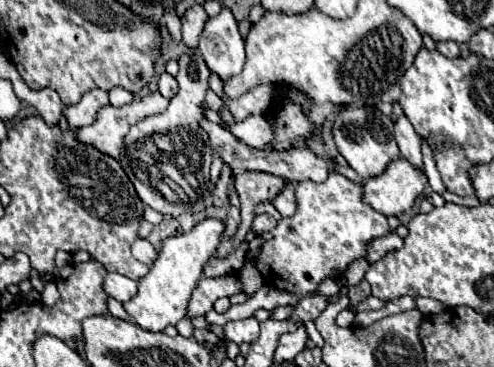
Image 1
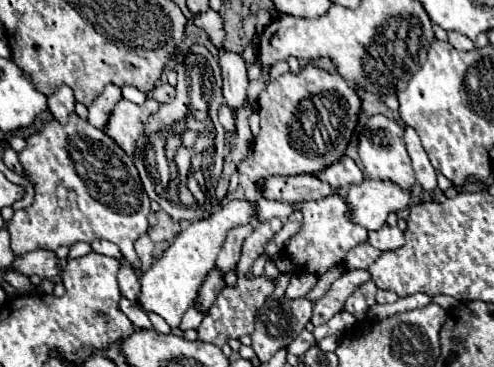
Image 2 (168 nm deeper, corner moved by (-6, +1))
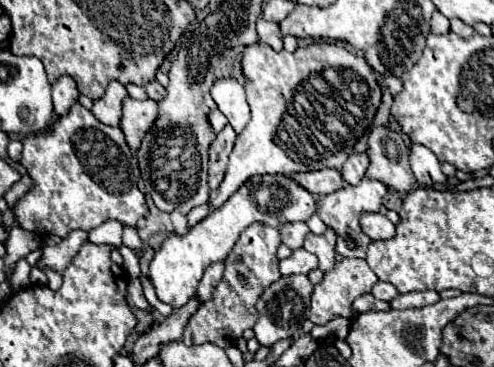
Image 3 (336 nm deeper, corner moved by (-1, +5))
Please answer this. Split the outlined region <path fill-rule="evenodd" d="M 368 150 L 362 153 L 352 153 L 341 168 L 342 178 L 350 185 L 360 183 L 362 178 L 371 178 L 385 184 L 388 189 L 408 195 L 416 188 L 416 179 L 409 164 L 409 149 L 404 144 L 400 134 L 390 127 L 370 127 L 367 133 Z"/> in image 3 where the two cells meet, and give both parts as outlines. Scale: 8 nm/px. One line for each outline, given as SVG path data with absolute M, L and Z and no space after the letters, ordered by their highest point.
M370 127L367 133L370 164L365 178L378 180L388 189L408 195L416 188L409 164L409 149L400 134L390 127Z
M369 152L352 153L350 157L346 159L343 167L341 168L342 178L350 185L356 185L360 183L362 178L365 178L366 170L370 164Z

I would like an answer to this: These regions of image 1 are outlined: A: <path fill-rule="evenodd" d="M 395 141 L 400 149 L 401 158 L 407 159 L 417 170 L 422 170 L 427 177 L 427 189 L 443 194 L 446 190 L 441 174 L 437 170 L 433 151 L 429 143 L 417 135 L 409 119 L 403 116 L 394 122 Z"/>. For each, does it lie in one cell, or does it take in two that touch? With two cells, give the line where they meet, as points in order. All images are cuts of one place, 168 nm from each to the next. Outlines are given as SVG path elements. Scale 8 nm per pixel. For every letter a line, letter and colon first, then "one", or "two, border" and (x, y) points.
A: two, border (422, 140), (421, 155), (423, 170)

